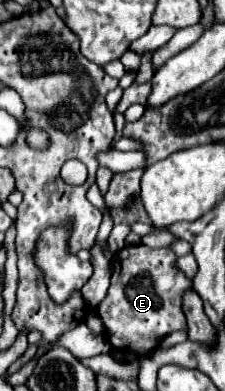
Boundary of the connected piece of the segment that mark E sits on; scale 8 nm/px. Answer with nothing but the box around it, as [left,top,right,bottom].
[97,245,191,357]

